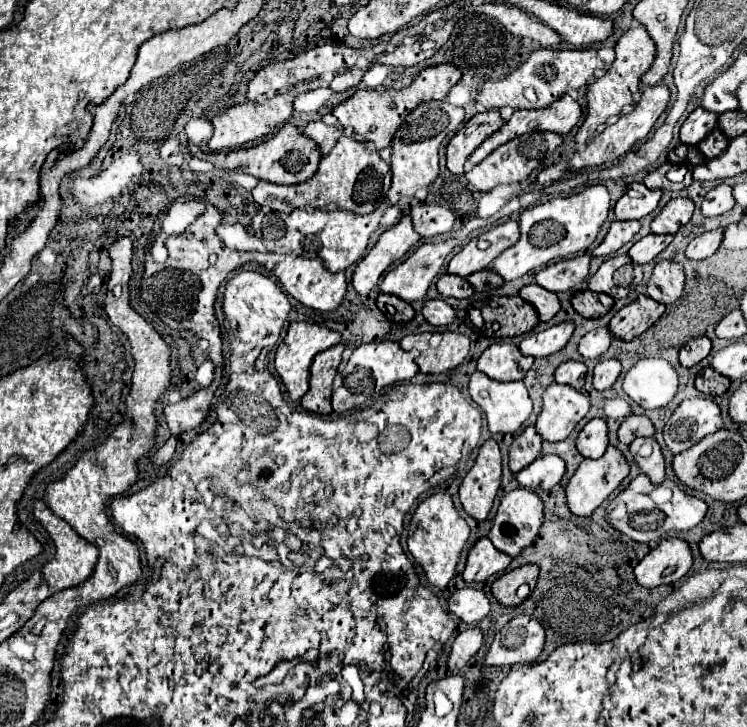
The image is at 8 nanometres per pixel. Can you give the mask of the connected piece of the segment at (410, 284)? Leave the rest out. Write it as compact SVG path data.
M424 242L412 256L384 276L380 290L384 294L398 296L404 302L422 300L450 250L452 246L448 242Z

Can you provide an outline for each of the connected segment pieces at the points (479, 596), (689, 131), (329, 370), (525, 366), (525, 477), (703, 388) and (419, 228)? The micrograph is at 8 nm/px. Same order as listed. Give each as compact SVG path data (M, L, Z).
M466 586L466 588L456 590L456 592L450 596L448 608L450 608L450 612L456 614L462 622L474 626L474 624L478 624L478 622L490 612L490 600L488 600L486 592Z
M696 108L682 124L680 140L684 144L698 144L704 136L708 136L716 128L716 120L718 114L712 114L710 110L704 108Z
M336 344L330 350L320 352L310 368L310 388L300 400L302 408L314 414L332 414L330 396L332 396L332 382L336 376L336 368L342 358L344 344Z
M492 344L478 358L478 370L500 382L522 380L532 364L534 358L524 356L516 344Z
M540 456L530 466L526 466L522 472L516 474L520 486L524 488L554 488L566 472L566 464L560 456Z
M704 368L698 376L696 376L696 390L706 394L706 396L718 396L724 394L730 386L730 380L722 374L718 374L714 368Z
M420 204L412 208L412 220L414 220L414 230L422 238L430 238L436 234L444 234L452 230L454 224L454 214L448 208L442 208L438 204Z

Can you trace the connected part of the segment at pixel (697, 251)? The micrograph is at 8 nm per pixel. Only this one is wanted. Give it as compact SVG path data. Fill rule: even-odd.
M718 228L718 230L708 230L708 232L696 236L696 238L688 244L686 256L688 256L690 260L704 260L704 258L712 256L712 254L718 250L720 242L722 242L722 234L724 234L724 230Z

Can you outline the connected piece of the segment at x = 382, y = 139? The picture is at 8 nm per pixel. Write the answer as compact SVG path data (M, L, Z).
M436 64L436 66L428 66L424 68L410 86L402 88L402 90L384 90L384 92L376 92L376 90L356 90L354 96L350 96L348 100L344 100L342 104L338 104L332 114L338 118L338 122L346 128L350 126L356 134L360 134L364 140L374 142L376 150L382 150L386 146L390 146L394 130L402 124L404 116L408 112L412 112L418 104L428 102L428 100L444 100L450 92L450 88L460 80L462 72L460 68L452 66L452 64Z

